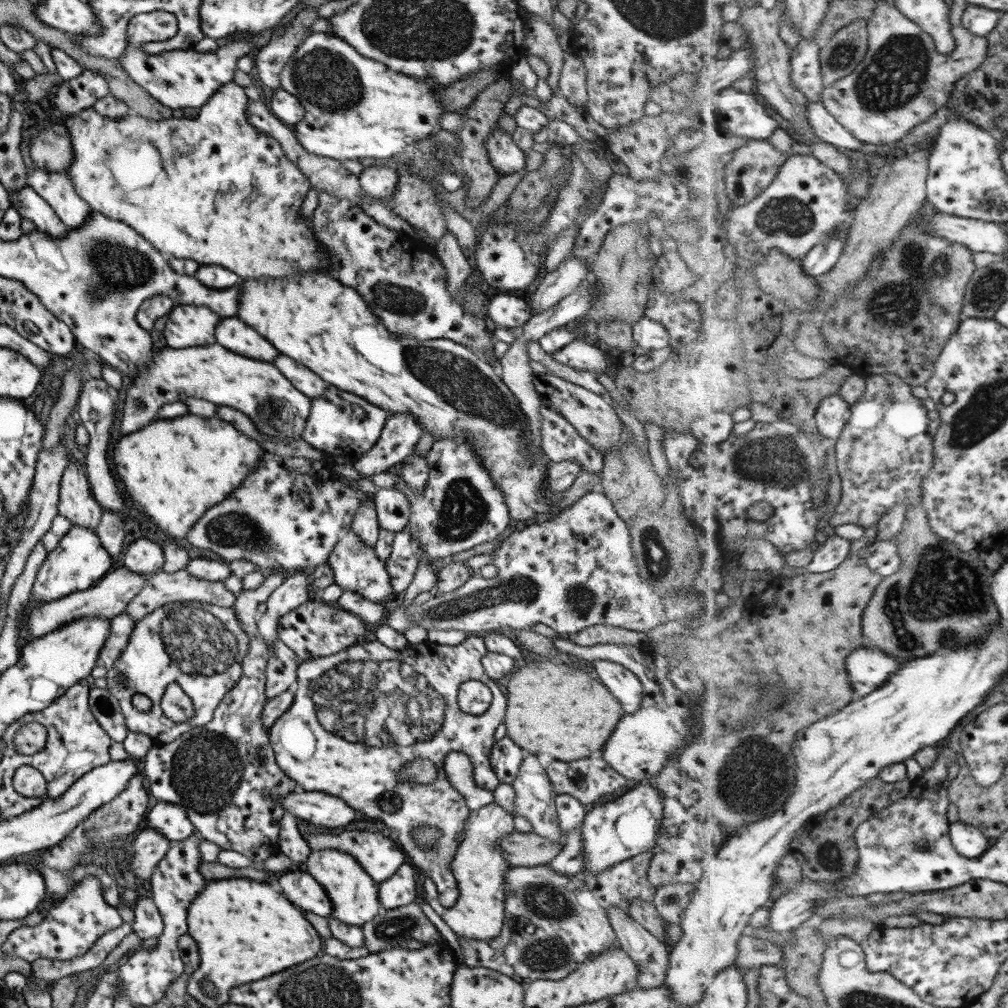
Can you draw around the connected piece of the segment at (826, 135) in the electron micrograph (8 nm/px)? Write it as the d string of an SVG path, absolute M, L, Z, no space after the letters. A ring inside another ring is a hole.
M808 102L807 119L811 121L815 133L825 142L839 148L861 150L865 143L848 131L829 111L822 102Z

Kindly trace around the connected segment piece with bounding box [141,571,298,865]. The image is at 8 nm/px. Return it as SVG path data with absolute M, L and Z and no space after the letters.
M282 571L275 572L265 572L265 576L263 578L263 582L255 590L241 590L238 594L238 614L237 618L240 622L241 629L247 633L247 639L249 639L249 646L247 648L247 652L245 652L245 656L243 656L243 660L241 660L241 676L239 680L237 680L237 684L233 685L233 688L230 688L225 696L221 699L221 702L217 704L214 708L214 712L212 715L212 720L205 724L202 729L194 729L191 728L185 735L181 735L175 740L170 741L169 743L161 743L154 744L150 750L146 753L146 756L143 758L143 767L141 769L142 777L147 780L147 792L149 796L153 796L157 801L167 801L171 804L177 804L177 806L181 806L184 808L185 814L188 816L192 826L196 829L197 834L200 835L202 839L205 839L216 846L221 850L231 850L249 858L253 863L260 864L265 861L267 858L276 856L280 854L279 846L278 846L278 824L283 816L283 810L281 810L281 805L279 805L279 799L285 797L287 794L298 790L293 781L289 778L285 777L284 772L276 765L272 749L270 748L268 742L268 734L262 728L262 723L260 720L261 709L263 709L263 705L265 704L265 665L267 665L267 659L270 656L269 648L265 646L265 642L263 642L263 638L259 636L259 632L257 632L257 604L259 602L266 602L267 597L273 592L273 589L277 588L277 585L283 583L285 577L282 574Z

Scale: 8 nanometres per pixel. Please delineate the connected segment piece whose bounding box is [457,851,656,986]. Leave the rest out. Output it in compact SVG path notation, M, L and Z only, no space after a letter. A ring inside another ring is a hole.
M643 852L623 860L617 865L605 868L599 874L593 872L576 872L573 876L563 877L555 874L545 865L537 867L510 867L505 872L505 900L501 931L491 940L467 940L457 936L462 950L462 962L469 968L490 968L495 972L508 976L522 985L529 984L534 978L539 980L561 980L569 972L573 972L581 962L591 956L605 952L607 948L620 946L613 934L611 923L607 919L607 908L615 906L628 912L629 900L637 898L643 902L652 902L655 887L649 883L646 871L649 869L651 852Z

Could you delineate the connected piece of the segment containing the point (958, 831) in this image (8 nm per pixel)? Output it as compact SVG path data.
M961 821L953 822L950 827L952 843L961 856L979 860L992 845L980 828Z

